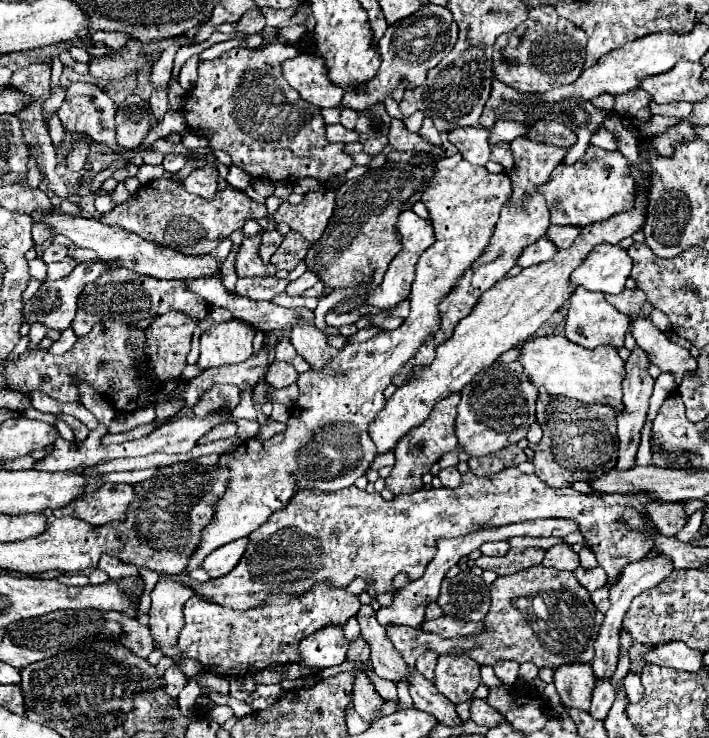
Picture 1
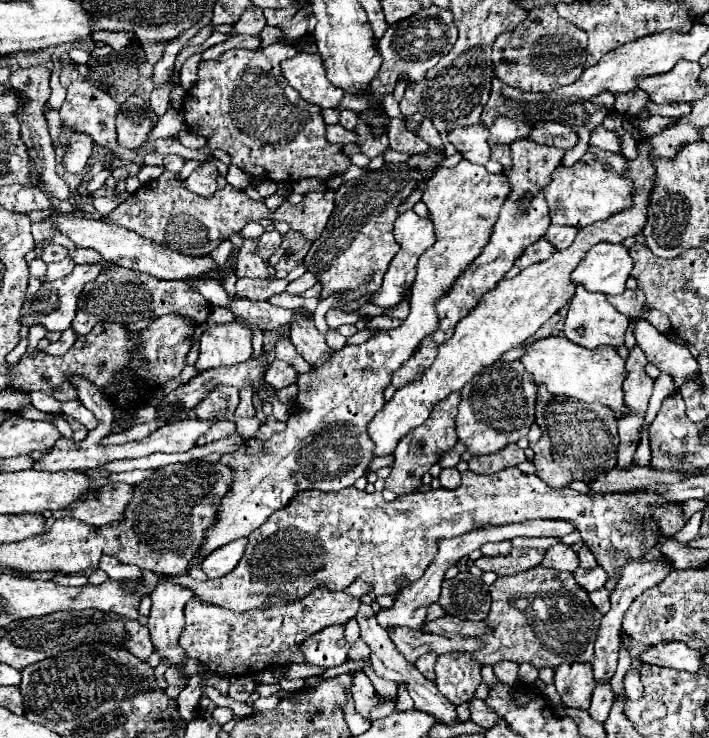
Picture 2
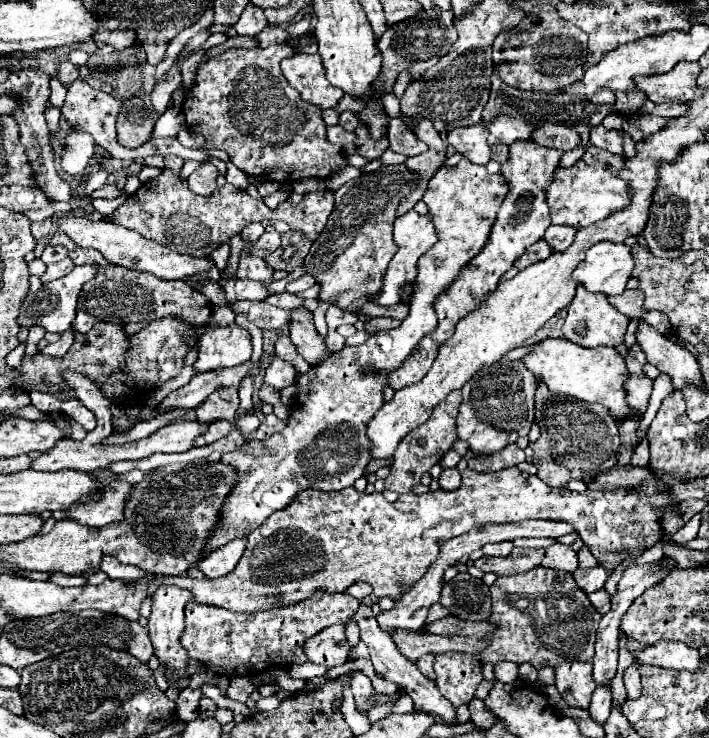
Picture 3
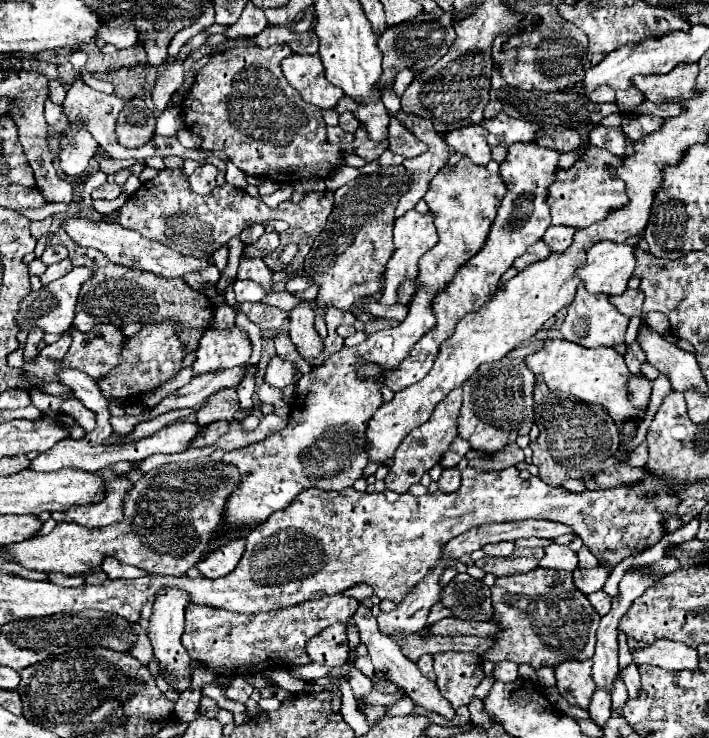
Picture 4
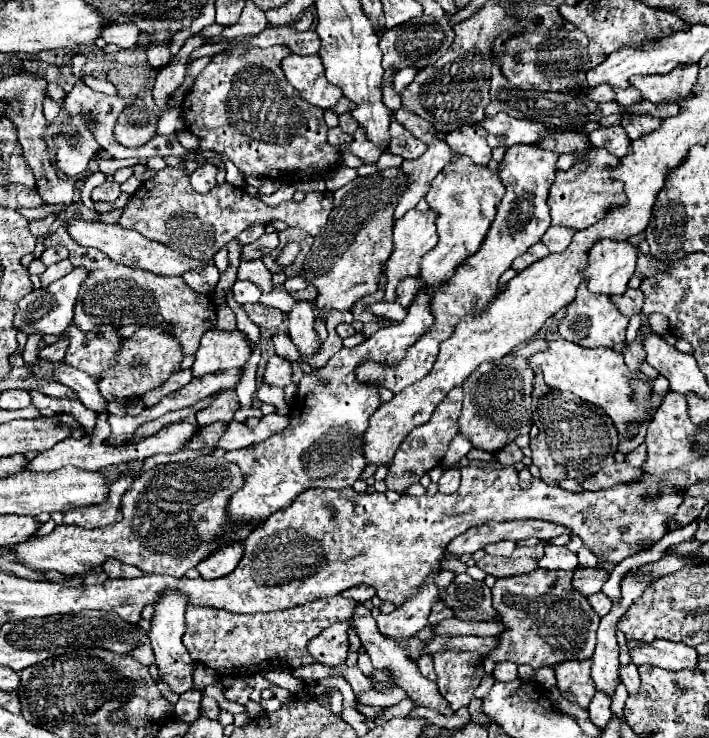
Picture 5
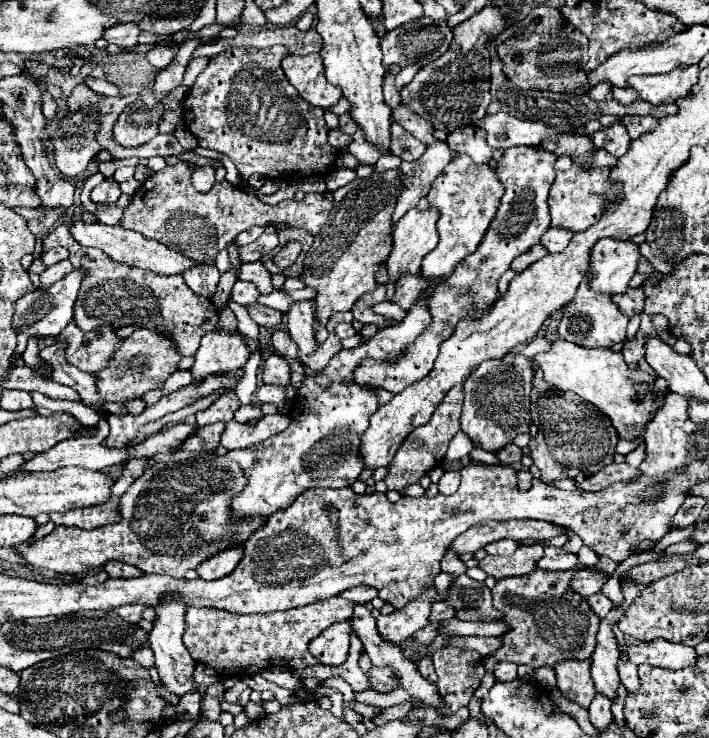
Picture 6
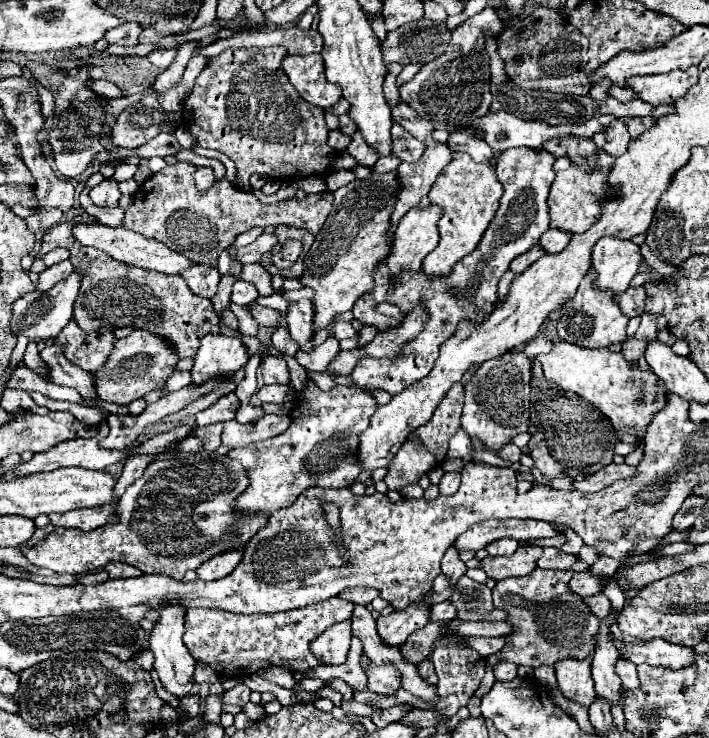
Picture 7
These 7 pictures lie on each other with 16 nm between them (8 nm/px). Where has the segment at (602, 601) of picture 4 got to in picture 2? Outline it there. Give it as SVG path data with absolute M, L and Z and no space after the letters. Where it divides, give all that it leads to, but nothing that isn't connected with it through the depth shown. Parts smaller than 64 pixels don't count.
M600 588L600 590L596 590L596 592L592 592L590 594L590 600L592 600L592 604L598 608L598 612L602 612L602 614L606 614L608 612L608 608L610 608L610 592L606 590L606 588Z

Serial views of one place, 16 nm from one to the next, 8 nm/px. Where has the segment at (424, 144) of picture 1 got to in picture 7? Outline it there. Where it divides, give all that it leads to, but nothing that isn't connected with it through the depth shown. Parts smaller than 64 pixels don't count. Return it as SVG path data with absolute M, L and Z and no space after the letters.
M392 124L392 154L404 162L416 162L424 154L424 144L406 132L400 124Z

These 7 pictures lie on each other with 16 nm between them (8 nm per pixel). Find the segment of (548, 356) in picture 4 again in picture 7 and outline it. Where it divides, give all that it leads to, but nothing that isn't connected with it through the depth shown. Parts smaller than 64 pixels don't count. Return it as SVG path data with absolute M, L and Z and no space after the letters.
M558 340L548 354L538 354L534 360L540 362L548 384L556 384L562 390L582 396L606 414L612 420L618 440L624 442L638 442L646 432L648 422L652 422L654 414L666 402L666 392L656 386L656 374L642 372L638 366L628 366L622 352L610 352L608 348L588 350L566 340Z

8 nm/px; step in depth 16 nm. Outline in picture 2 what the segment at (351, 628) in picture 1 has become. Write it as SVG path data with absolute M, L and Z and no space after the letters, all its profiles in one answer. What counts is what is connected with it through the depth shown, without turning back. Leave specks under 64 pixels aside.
M351 618L345 625L344 625L344 634L346 640L350 645L354 644L360 638L360 628L358 626L357 621L354 618Z

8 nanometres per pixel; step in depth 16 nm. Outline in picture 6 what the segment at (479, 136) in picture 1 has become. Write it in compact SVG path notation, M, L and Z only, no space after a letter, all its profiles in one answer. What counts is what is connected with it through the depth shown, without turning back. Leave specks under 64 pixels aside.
M464 126L448 134L446 144L452 152L468 154L477 164L488 163L492 159L493 150L486 142L486 132L476 126Z

